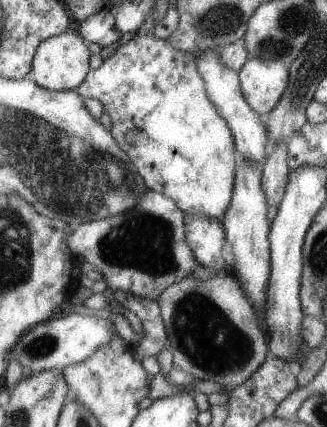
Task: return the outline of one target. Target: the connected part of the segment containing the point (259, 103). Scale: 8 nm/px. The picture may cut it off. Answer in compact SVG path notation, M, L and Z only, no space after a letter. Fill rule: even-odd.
M250 58L238 77L244 100L253 111L262 115L278 105L290 75L288 65L283 62Z

